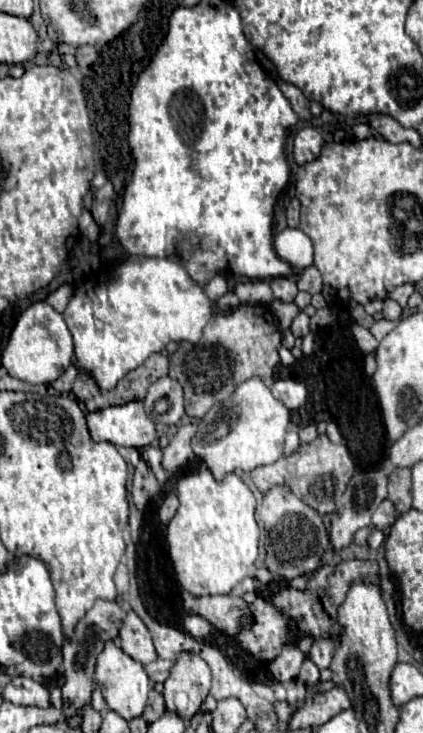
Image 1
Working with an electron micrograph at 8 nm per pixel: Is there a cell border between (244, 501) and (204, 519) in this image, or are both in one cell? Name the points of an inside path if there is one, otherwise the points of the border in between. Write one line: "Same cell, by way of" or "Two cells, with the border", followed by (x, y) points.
Same cell, by way of (225, 520)

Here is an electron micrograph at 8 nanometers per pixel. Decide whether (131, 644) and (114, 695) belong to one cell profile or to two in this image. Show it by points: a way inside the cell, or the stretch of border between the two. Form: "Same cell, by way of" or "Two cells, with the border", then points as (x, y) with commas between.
Two cells, with the border (117, 642), (119, 647), (128, 656), (145, 665)

